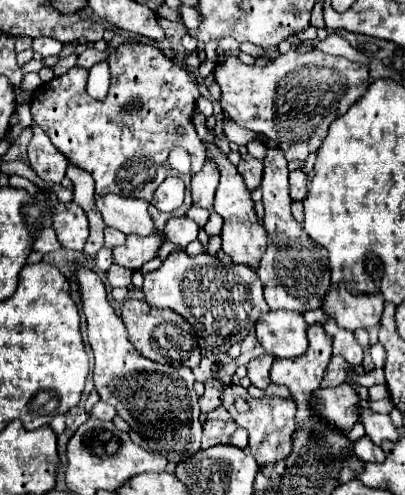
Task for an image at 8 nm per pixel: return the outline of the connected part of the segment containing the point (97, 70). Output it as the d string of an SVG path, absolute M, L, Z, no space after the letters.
M98 62L90 68L90 78L88 78L88 94L92 98L102 100L108 94L108 84L110 84L110 72L108 72L108 62Z

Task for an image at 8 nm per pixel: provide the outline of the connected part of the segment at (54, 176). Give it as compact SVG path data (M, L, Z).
M32 124L32 130L34 130L34 138L28 146L28 158L32 170L42 180L60 184L60 180L66 176L66 166L68 166L66 156L54 148L50 138L36 124Z

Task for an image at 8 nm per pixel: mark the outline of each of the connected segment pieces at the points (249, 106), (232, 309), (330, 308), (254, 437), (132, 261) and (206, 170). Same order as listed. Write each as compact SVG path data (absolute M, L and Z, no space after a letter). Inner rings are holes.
M312 50L308 54L288 52L284 56L274 58L274 62L264 68L242 64L236 56L226 56L224 62L216 66L214 80L218 82L222 92L222 100L220 100L222 110L228 112L238 126L248 128L256 134L262 134L270 142L278 144L286 154L288 162L306 160L310 152L316 152L322 140L326 138L330 122L342 116L360 96L364 96L370 82L366 64L350 62L342 56L330 56L330 54L324 54L322 50Z
M170 252L162 266L144 274L144 300L154 308L172 308L180 312L194 328L204 356L228 352L256 324L262 312L268 312L264 286L254 268L234 262L222 262L210 254L190 258L186 252Z
M330 284L330 290L326 292L322 302L322 310L328 318L340 324L340 328L370 328L380 322L384 298L380 294L354 296L344 286Z
M236 384L224 386L220 398L222 398L222 406L232 414L232 418L236 420L236 424L248 430L250 452L252 452L252 456L256 458L256 462L260 466L270 464L270 462L276 462L276 460L282 460L282 458L286 458L290 454L290 450L292 450L292 434L296 430L296 402L294 400L276 398L276 396L254 398L254 396L248 394L246 388L236 386ZM236 398L248 400L250 412L246 412L246 414L236 412L236 408L234 408L234 400Z
M128 236L122 246L112 248L112 260L114 264L120 264L130 270L138 270L144 262L152 260L156 256L156 250L160 248L162 240L158 236Z
M206 162L206 166L202 168L202 172L198 172L192 178L192 198L194 204L202 206L202 208L212 208L214 202L214 192L216 192L216 168L212 168L212 164Z

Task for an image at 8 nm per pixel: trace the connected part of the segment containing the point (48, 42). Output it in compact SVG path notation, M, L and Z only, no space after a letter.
M36 38L32 50L42 56L58 56L62 50L62 44L56 42L54 38Z

